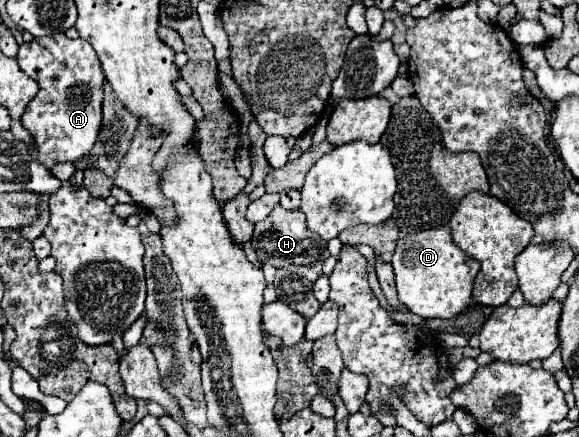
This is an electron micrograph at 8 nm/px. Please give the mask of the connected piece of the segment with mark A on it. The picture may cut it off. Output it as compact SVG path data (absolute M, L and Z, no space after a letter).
M55 33L21 45L17 61L21 71L39 83L39 93L27 105L21 119L37 145L39 163L51 169L53 163L73 163L89 153L101 127L105 79L93 47L83 39L67 39L63 33Z

